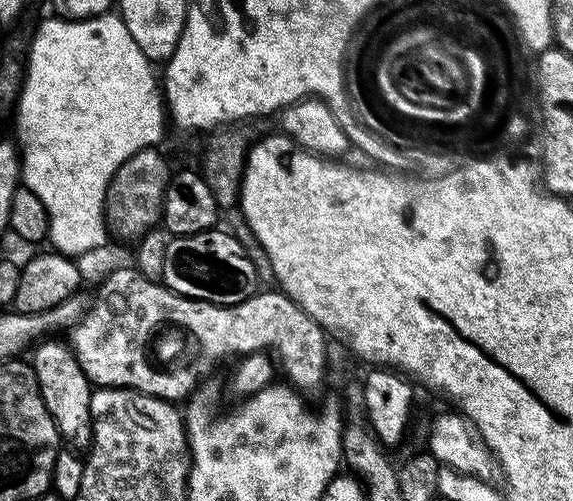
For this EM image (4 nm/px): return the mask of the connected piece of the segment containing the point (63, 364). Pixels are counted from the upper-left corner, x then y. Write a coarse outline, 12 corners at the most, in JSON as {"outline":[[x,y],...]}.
{"outline":[[67,344],[28,364],[59,438],[89,446],[92,384]]}

